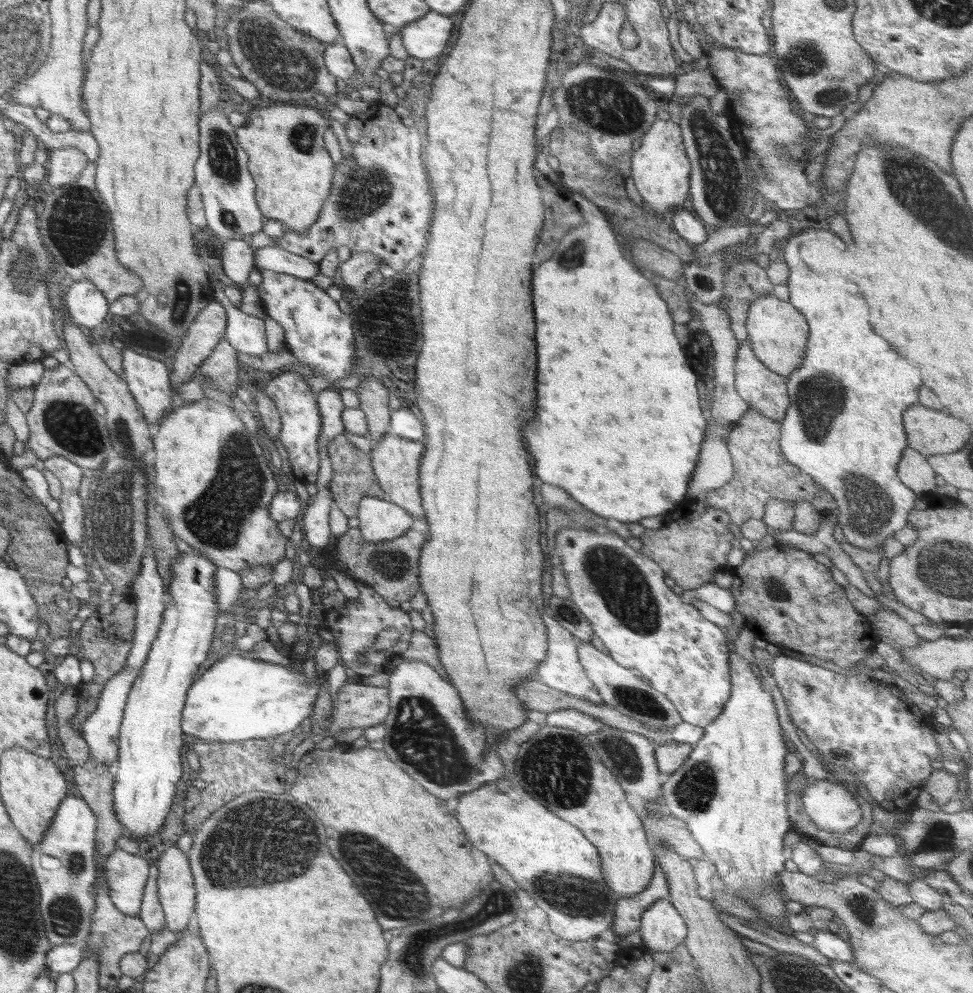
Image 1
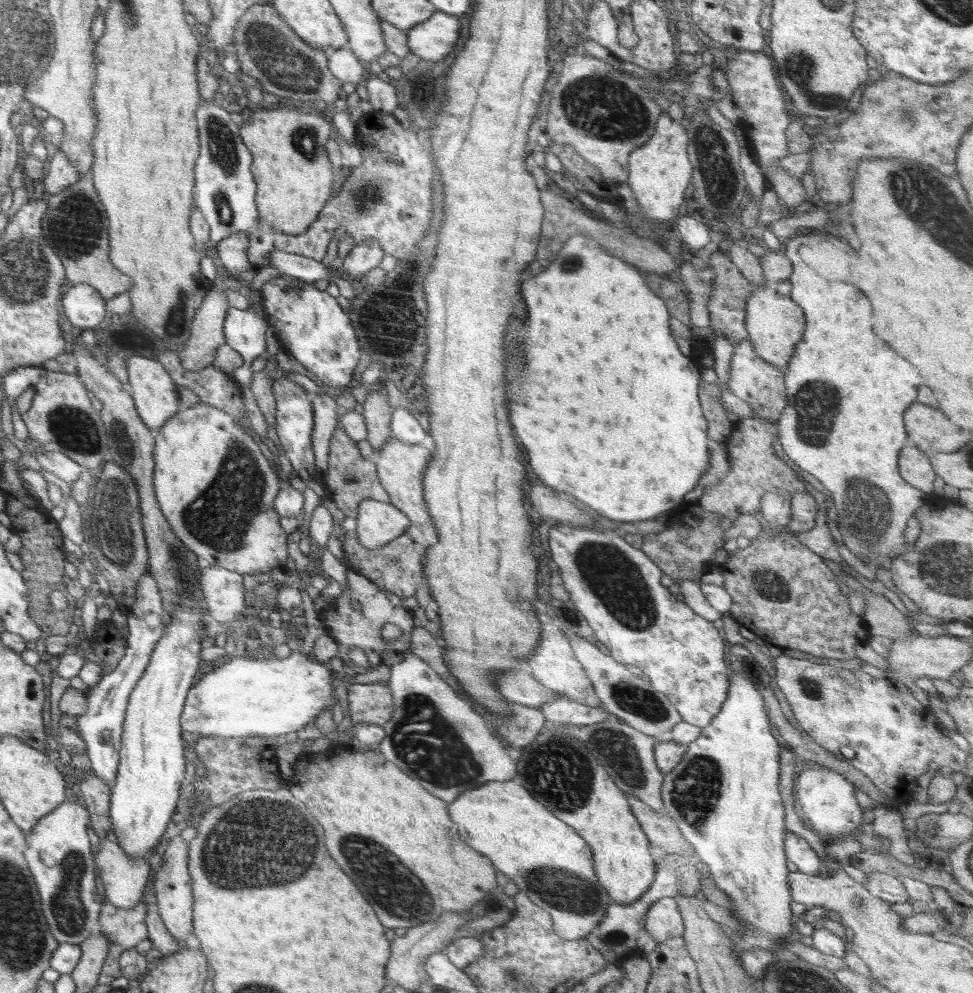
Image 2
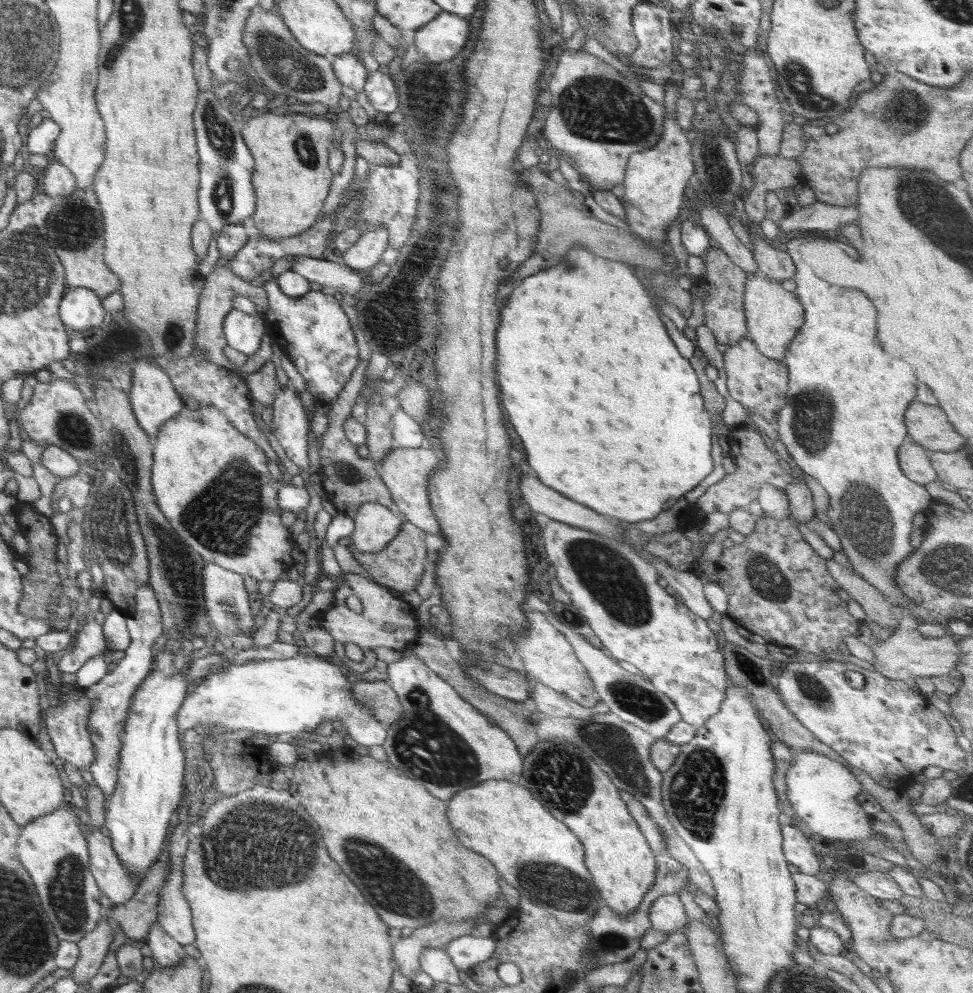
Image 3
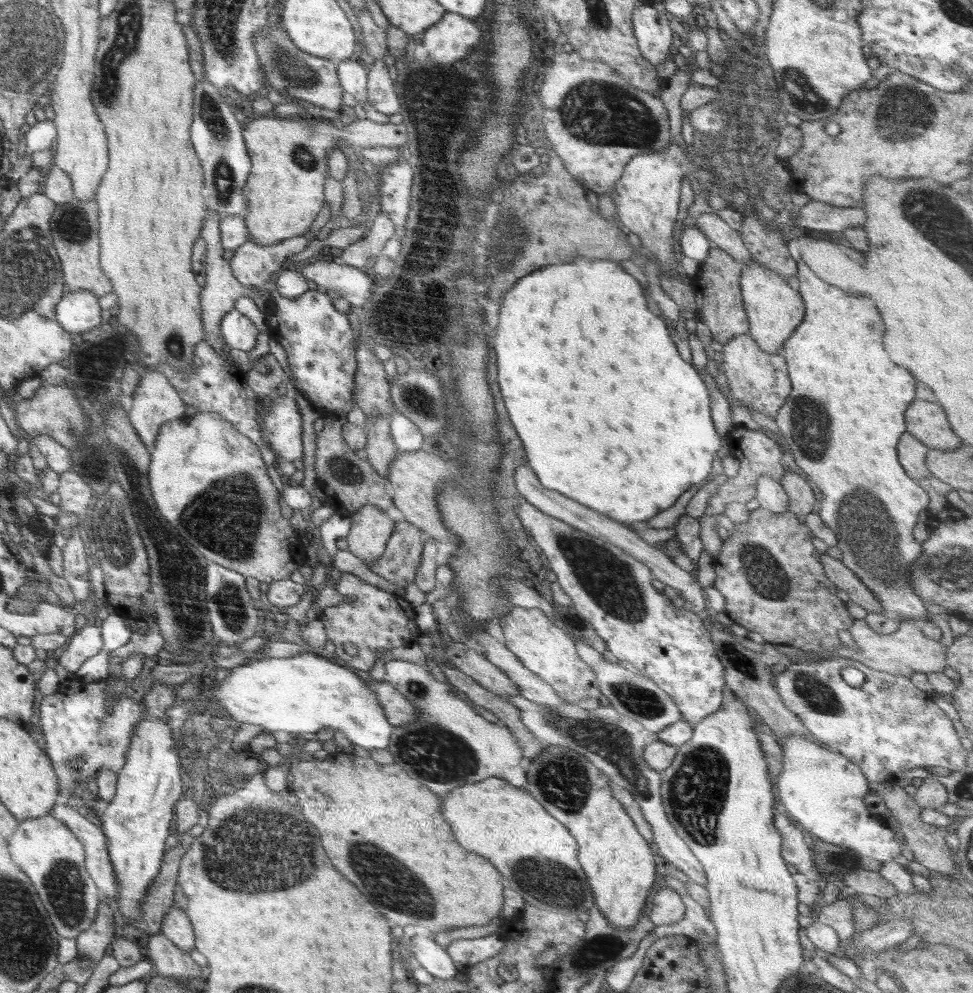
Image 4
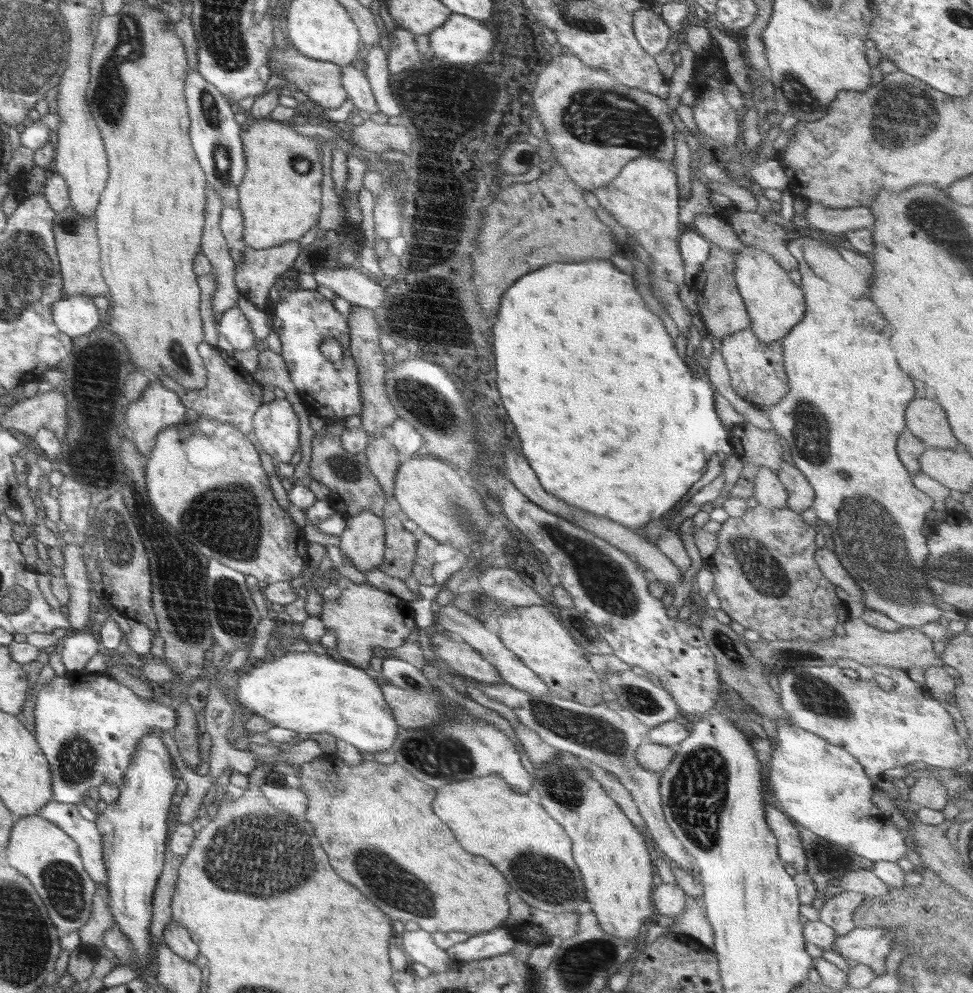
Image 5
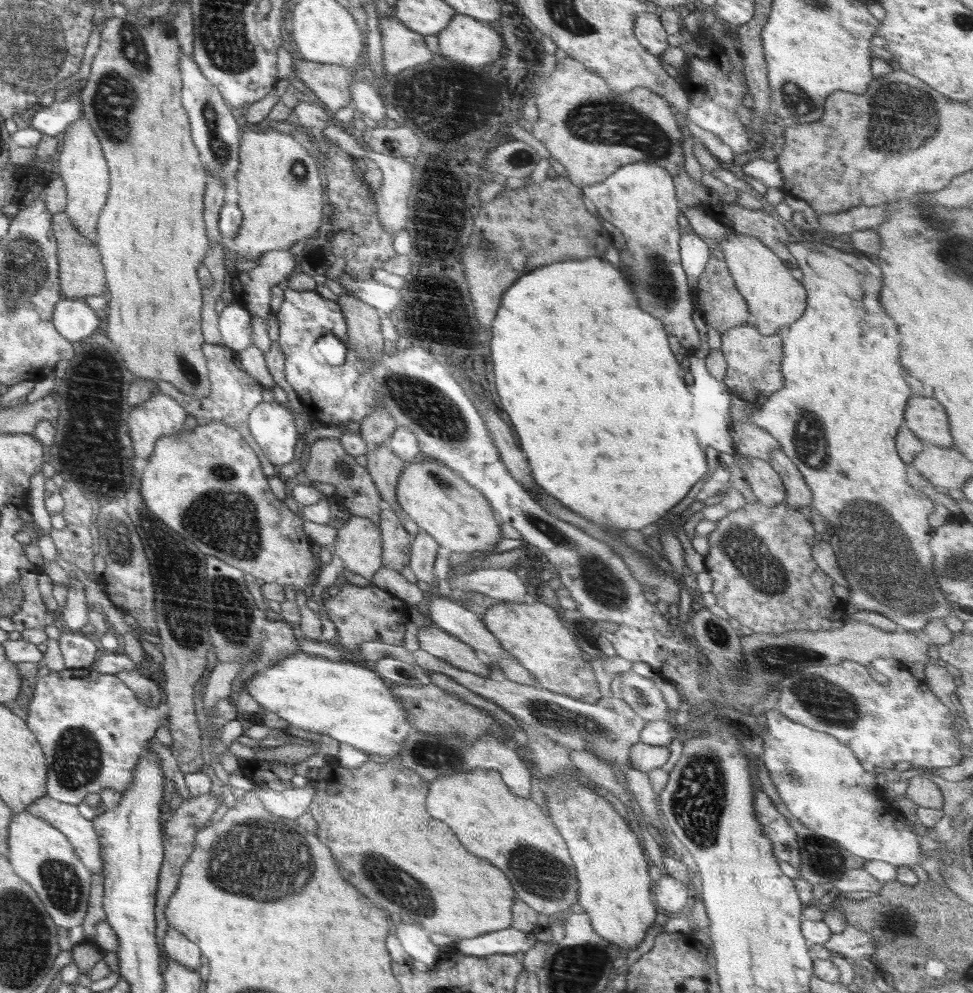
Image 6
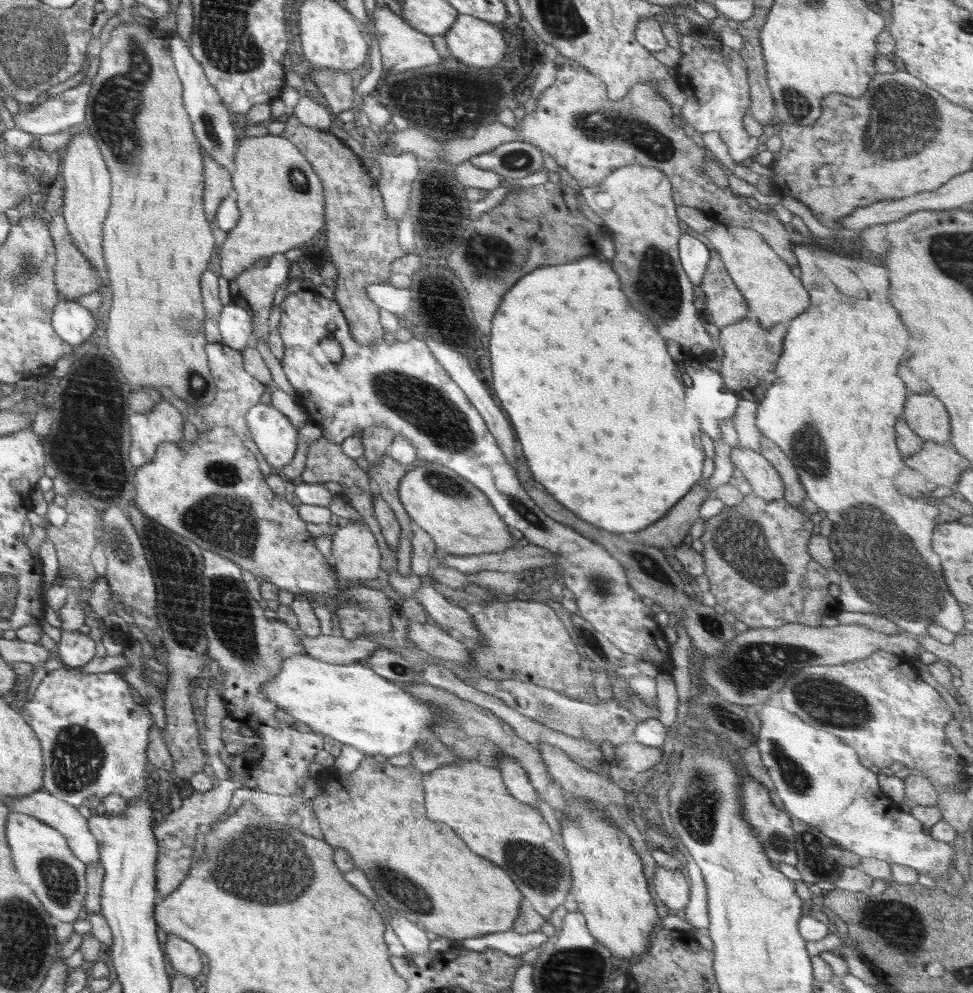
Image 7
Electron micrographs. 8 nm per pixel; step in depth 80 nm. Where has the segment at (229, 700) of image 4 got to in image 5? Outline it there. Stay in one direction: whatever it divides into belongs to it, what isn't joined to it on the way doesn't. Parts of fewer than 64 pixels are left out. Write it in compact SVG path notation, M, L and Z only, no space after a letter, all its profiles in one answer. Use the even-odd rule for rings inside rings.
M308 650L268 657L237 674L235 698L238 705L262 716L274 727L304 736L330 733L352 744L358 751L391 750L401 729L386 704L381 685L364 669L346 663L330 652ZM83 670L67 671L64 676L57 676L46 685L39 686L34 708L36 739L43 748L44 755L51 762L52 792L56 802L78 804L87 797L91 788L98 788L102 782L116 784L124 782L128 765L131 764L140 741L152 732L170 732L176 727L175 706L156 704L156 699L146 702L138 698L130 688L118 684L111 676L93 674Z

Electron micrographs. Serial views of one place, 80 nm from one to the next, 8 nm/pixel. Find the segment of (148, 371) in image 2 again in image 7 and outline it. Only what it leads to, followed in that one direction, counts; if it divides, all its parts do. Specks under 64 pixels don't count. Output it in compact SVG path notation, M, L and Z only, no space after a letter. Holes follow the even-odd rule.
M162 399L145 413L128 414L128 437L131 441L129 461L139 468L147 465L160 444L184 441L184 414L171 402Z

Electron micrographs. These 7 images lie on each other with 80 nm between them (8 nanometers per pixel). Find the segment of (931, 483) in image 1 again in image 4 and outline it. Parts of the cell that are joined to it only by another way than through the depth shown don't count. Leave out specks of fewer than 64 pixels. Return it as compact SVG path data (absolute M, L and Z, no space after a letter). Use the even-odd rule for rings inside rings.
M907 431L900 437L897 444L897 455L900 464L910 478L918 481L933 476L925 463L929 449Z

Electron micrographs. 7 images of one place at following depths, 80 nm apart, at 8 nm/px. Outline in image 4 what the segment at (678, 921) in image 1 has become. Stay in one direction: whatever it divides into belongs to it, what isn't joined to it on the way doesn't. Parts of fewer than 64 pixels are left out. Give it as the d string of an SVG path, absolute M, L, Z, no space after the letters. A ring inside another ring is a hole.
M666 886L652 894L648 917L655 926L674 924L682 920L684 913L685 904L674 889Z

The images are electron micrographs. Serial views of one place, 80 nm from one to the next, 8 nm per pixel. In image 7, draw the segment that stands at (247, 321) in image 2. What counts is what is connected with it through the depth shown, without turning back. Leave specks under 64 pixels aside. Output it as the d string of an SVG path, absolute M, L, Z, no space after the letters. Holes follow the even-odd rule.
M230 303L222 308L218 328L222 335L222 344L242 350L247 347L253 333L253 322L250 314L244 308Z

